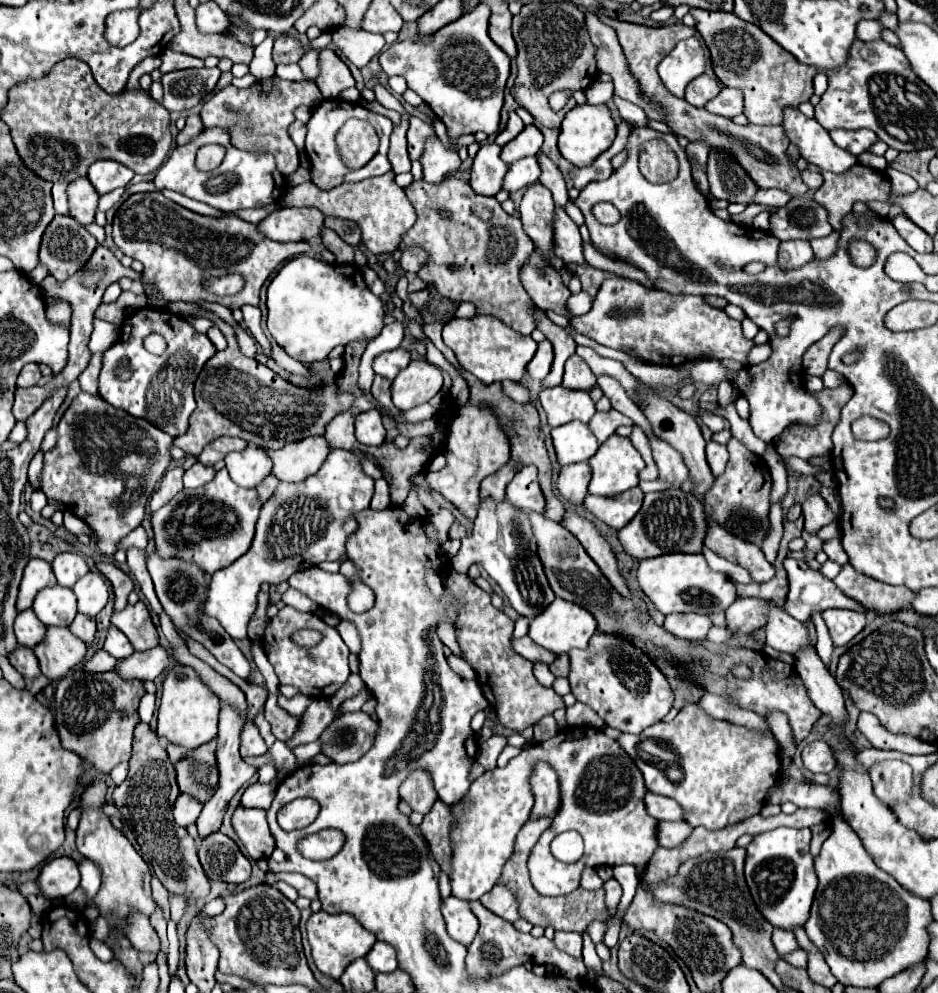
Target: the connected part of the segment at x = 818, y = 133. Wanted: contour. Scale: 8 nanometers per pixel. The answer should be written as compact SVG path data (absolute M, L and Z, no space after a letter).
M796 108L784 110L782 126L790 142L798 146L802 158L810 164L816 164L830 172L846 172L858 162L854 154L838 148L816 120L806 118Z

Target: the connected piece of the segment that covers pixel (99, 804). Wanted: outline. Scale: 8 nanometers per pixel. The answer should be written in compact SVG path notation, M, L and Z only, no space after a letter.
M94 778L86 786L86 790L80 798L80 804L78 804L80 824L76 830L76 846L78 846L82 856L96 860L96 864L102 872L102 886L100 886L100 892L96 896L96 902L98 902L100 912L110 916L112 926L116 930L116 926L128 914L128 910L136 908L136 910L142 910L144 914L152 914L154 902L150 898L150 866L134 850L134 846L128 842L128 838L112 826L108 814L104 812L106 790L108 790L108 786L102 778Z

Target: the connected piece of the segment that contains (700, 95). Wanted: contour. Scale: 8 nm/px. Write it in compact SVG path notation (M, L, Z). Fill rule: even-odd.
M706 74L694 78L688 86L686 86L686 100L692 106L704 106L706 102L710 102L718 92L722 90L718 80L708 78Z

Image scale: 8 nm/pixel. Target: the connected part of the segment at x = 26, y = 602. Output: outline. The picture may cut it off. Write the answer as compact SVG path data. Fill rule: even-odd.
M32 558L26 568L24 568L24 578L20 582L20 592L18 592L18 602L16 608L18 610L28 610L36 598L36 594L46 588L56 584L52 566L46 560L40 558Z

